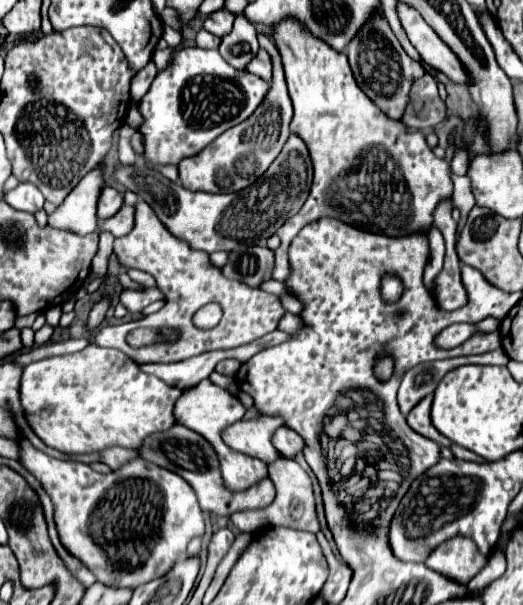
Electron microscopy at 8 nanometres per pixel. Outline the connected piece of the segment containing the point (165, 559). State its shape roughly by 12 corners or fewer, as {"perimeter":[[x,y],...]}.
{"perimeter":[[21,439],[61,545],[103,585],[167,575],[205,531],[143,457],[103,475]]}

